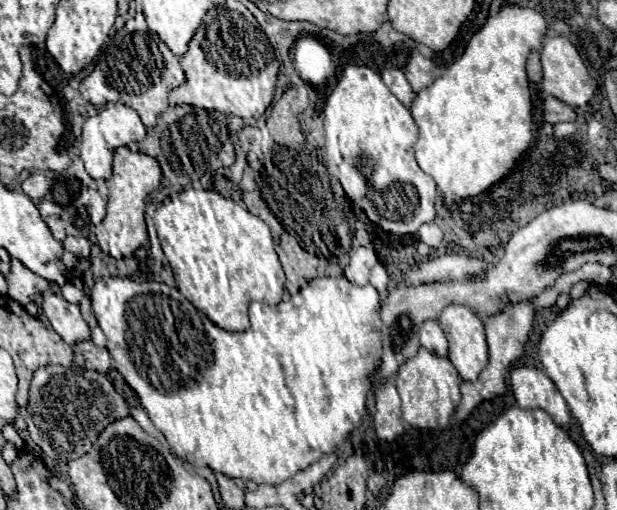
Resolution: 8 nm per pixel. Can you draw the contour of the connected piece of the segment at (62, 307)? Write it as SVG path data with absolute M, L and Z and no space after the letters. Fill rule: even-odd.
M46 293L40 303L42 315L48 319L50 327L66 341L66 343L76 343L76 341L86 341L90 339L90 329L86 321L80 315L78 305L68 303L64 297Z

